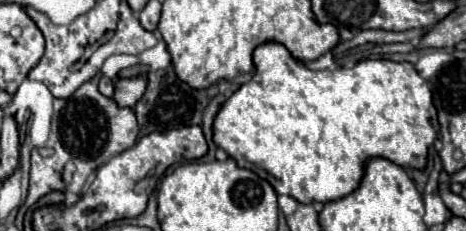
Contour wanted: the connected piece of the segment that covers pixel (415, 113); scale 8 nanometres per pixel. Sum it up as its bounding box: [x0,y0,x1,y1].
[215,42,439,204]

